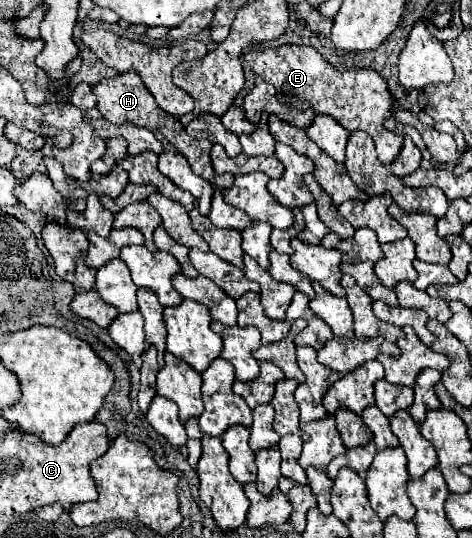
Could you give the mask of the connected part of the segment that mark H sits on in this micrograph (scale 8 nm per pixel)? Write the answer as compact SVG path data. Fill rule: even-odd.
M127 72L127 74L119 74L119 76L115 76L115 78L109 78L109 80L101 80L99 84L93 86L93 94L97 96L97 110L103 114L105 120L109 120L109 122L113 122L113 124L131 122L131 124L135 124L135 126L139 126L139 128L147 128L147 130L151 130L151 132L159 130L159 132L165 136L165 140L169 140L169 142L187 158L189 166L193 168L193 172L195 172L197 176L201 176L203 180L211 182L211 184L217 186L217 188L229 188L229 186L231 186L231 184L229 184L229 174L215 174L213 168L211 168L209 152L211 152L213 144L211 144L209 140L195 140L195 138L191 138L191 136L185 132L185 128L183 128L183 124L179 122L179 118L175 118L175 116L171 116L171 114L165 114L165 112L155 104L155 98L153 98L151 92L145 88L145 84L141 82L139 74Z

